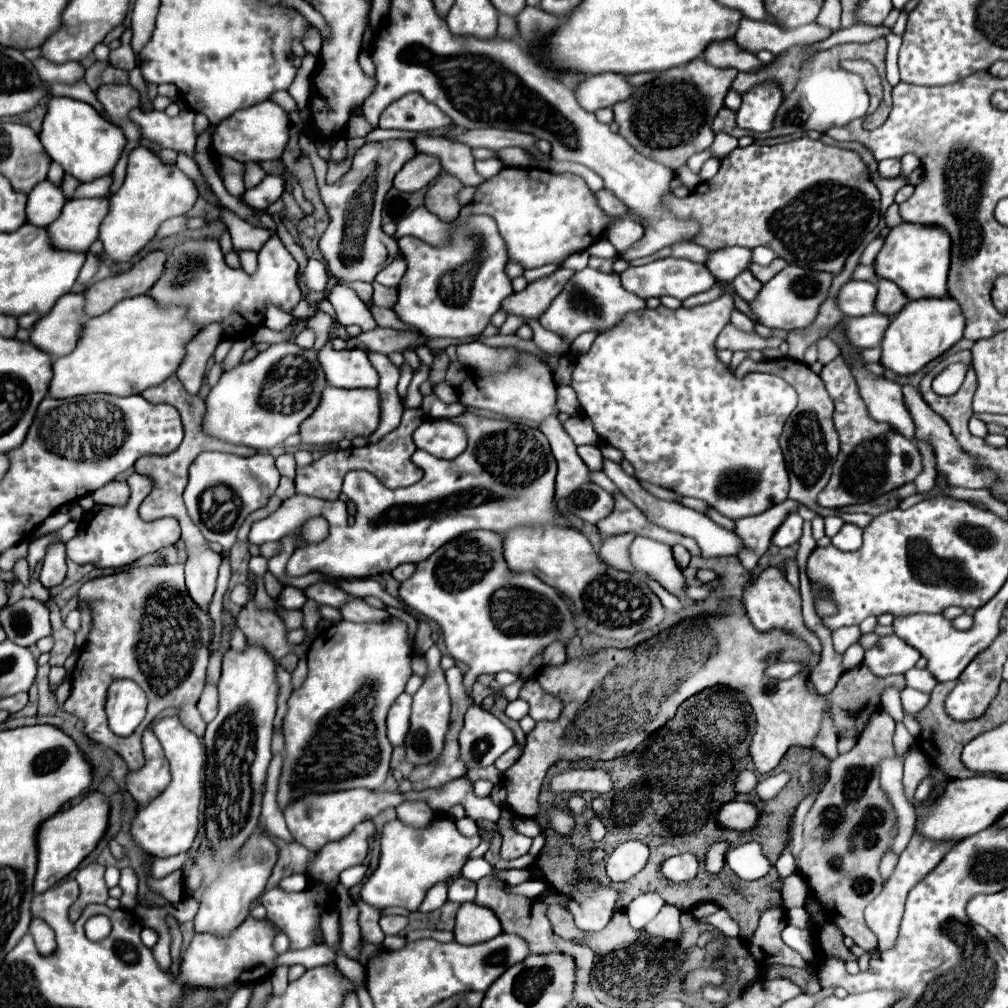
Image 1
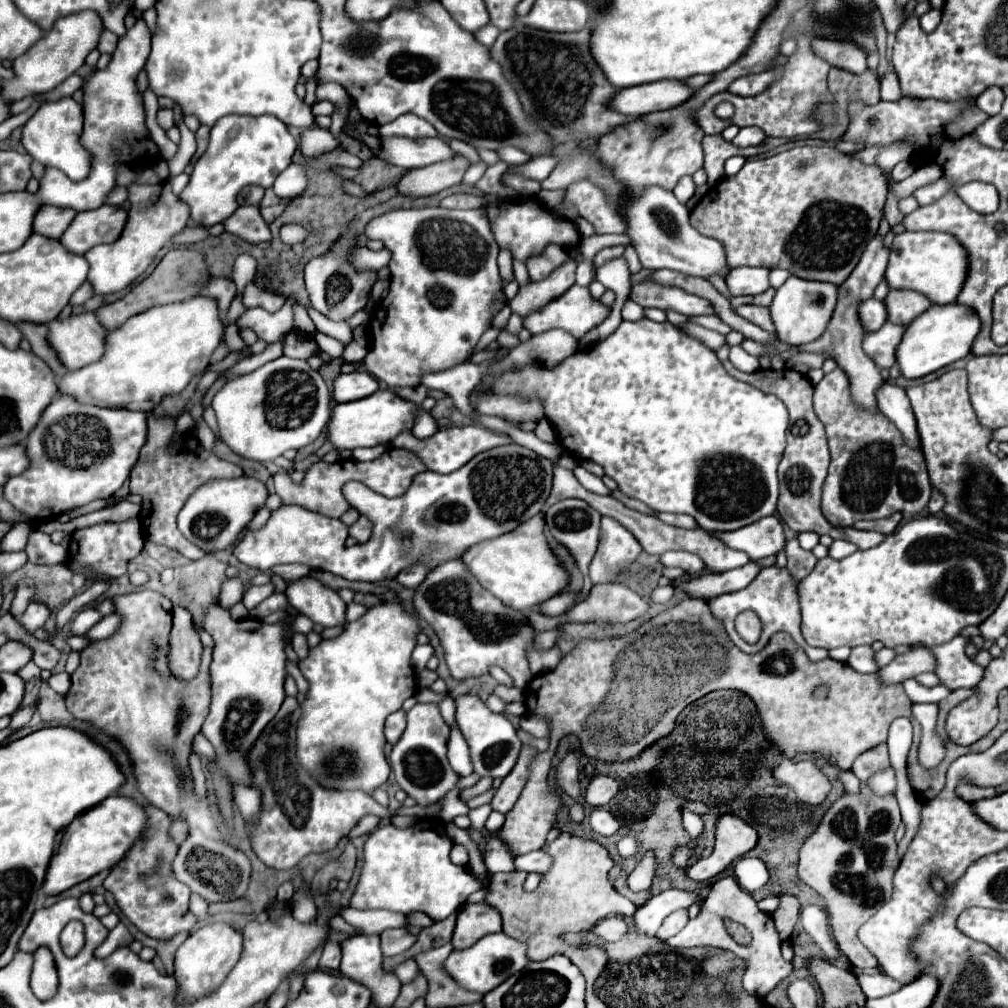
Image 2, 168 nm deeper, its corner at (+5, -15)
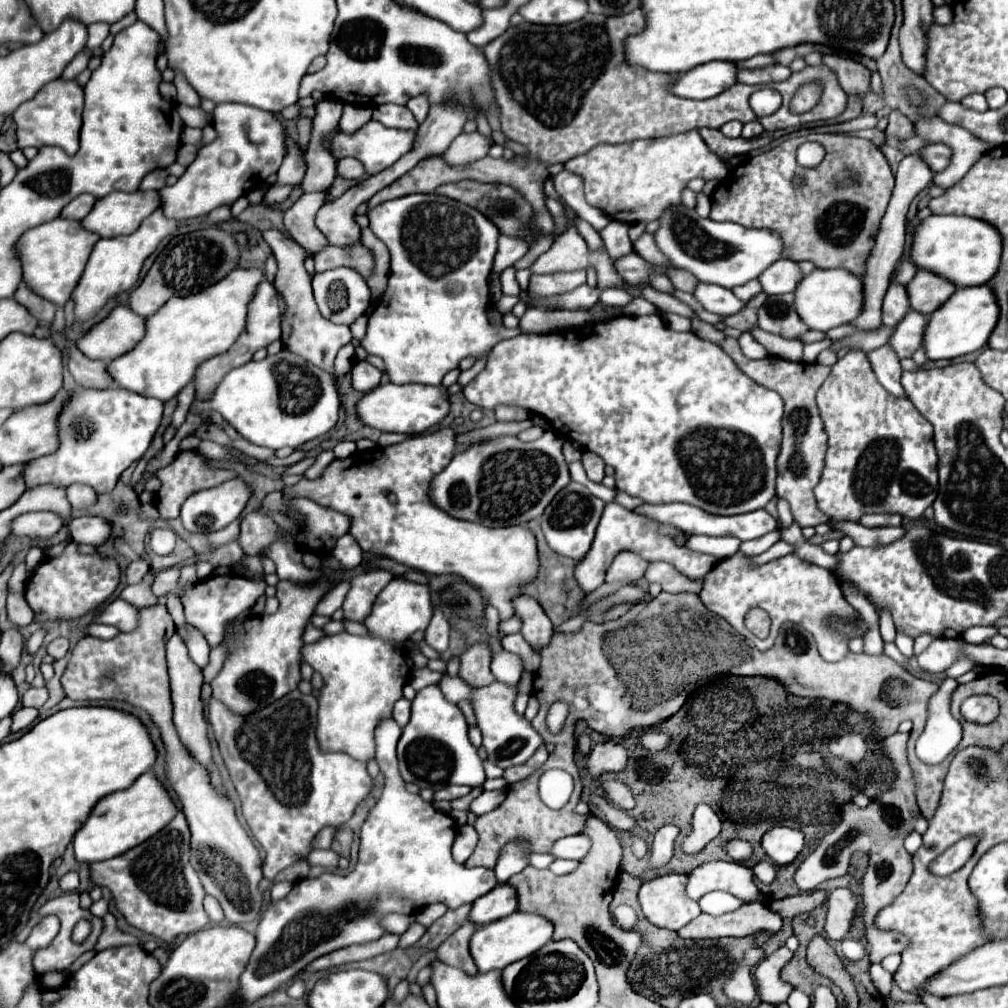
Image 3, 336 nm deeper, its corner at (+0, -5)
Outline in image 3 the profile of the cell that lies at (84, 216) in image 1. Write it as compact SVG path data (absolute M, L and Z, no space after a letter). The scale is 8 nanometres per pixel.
M114 191L96 201L94 209L84 217L82 227L100 237L128 235L134 233L158 205L158 191Z

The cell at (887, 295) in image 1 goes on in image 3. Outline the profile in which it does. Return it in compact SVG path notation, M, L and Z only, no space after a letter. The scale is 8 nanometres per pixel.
M918 271L914 279L906 285L908 297L910 297L910 307L918 313L930 315L934 313L952 293L954 285L930 271Z

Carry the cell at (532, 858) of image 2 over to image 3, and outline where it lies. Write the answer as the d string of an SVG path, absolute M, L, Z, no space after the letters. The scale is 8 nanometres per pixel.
M572 835L562 837L554 843L554 849L550 849L550 855L558 859L582 859L590 849L590 839L586 835Z

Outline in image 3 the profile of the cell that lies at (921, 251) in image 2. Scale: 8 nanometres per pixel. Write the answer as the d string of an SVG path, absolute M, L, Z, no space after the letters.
M930 215L914 227L908 259L918 269L926 269L956 287L970 287L984 285L994 277L1000 263L1000 253L1002 239L992 225L960 215Z

